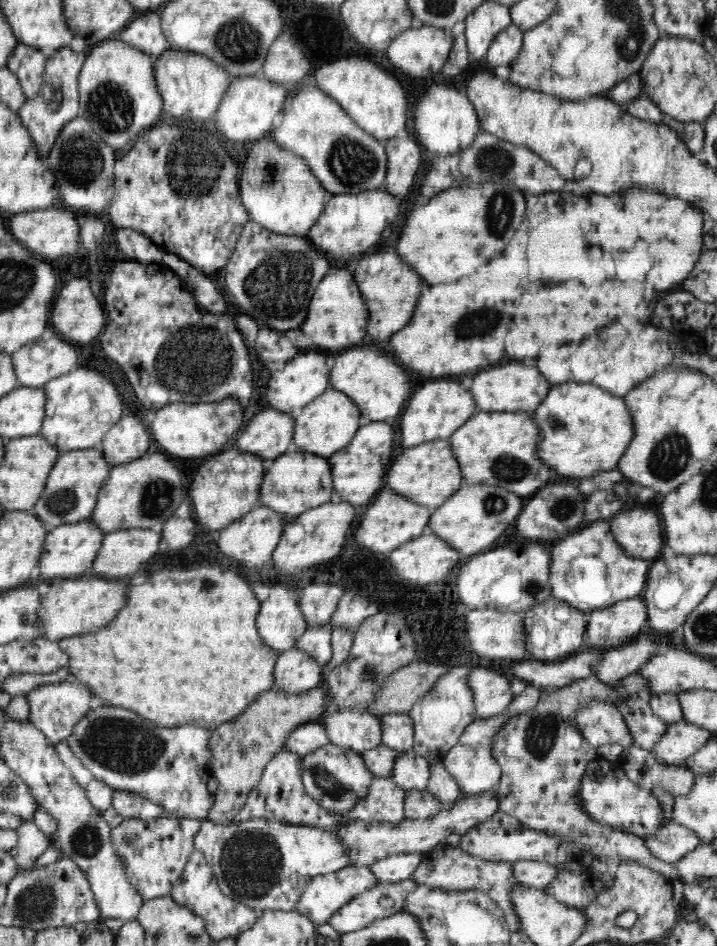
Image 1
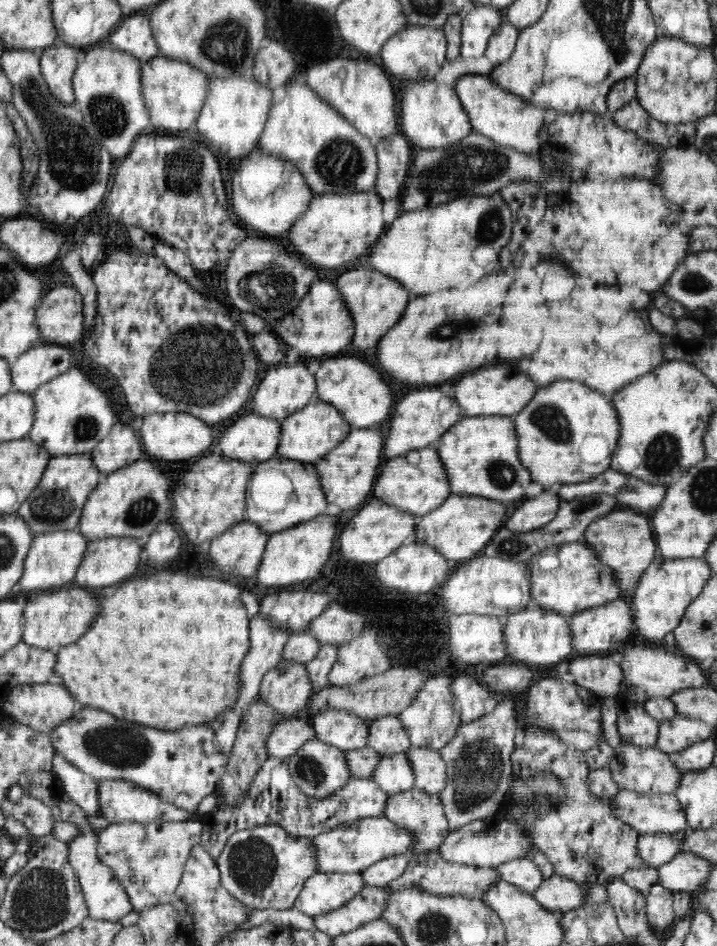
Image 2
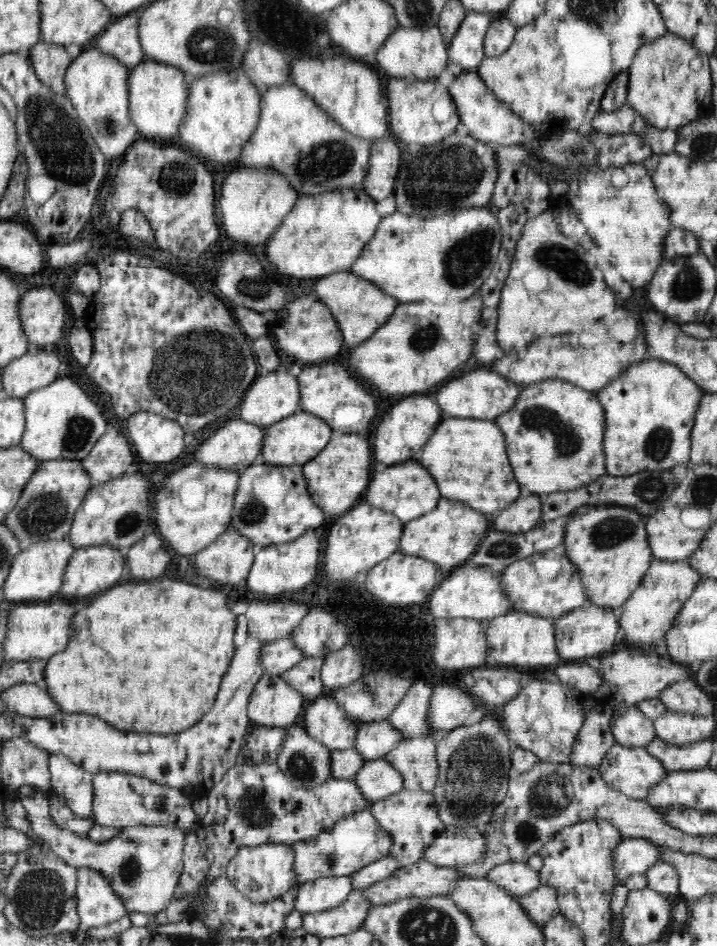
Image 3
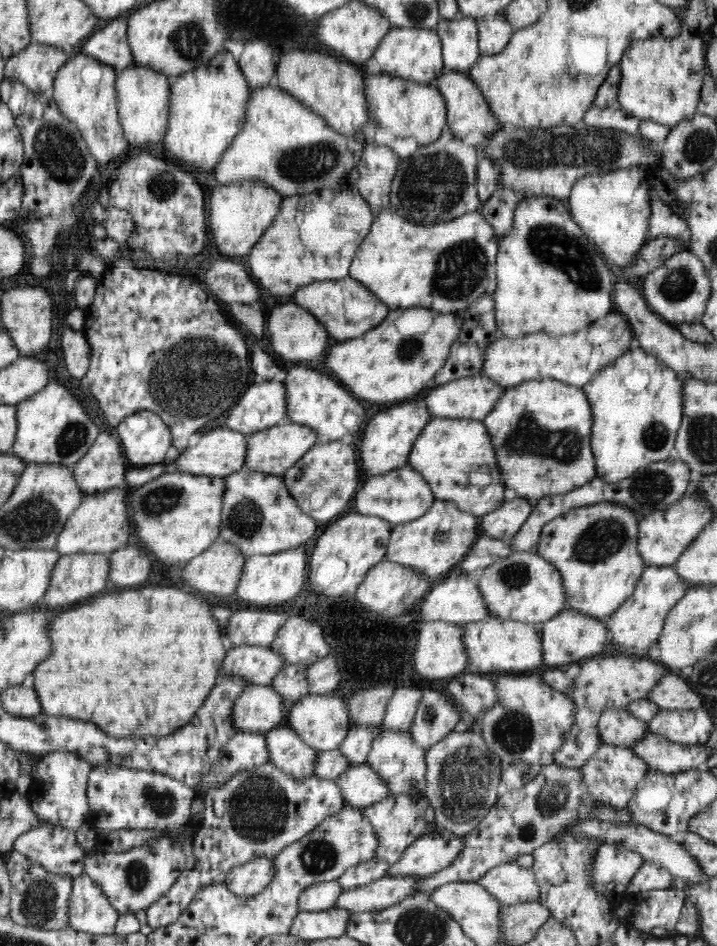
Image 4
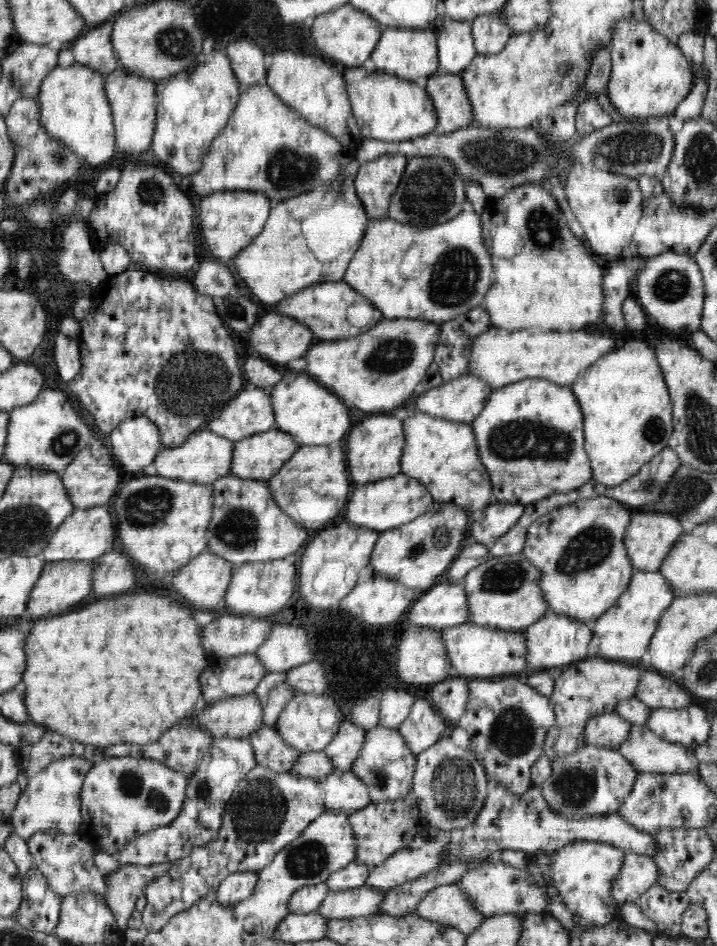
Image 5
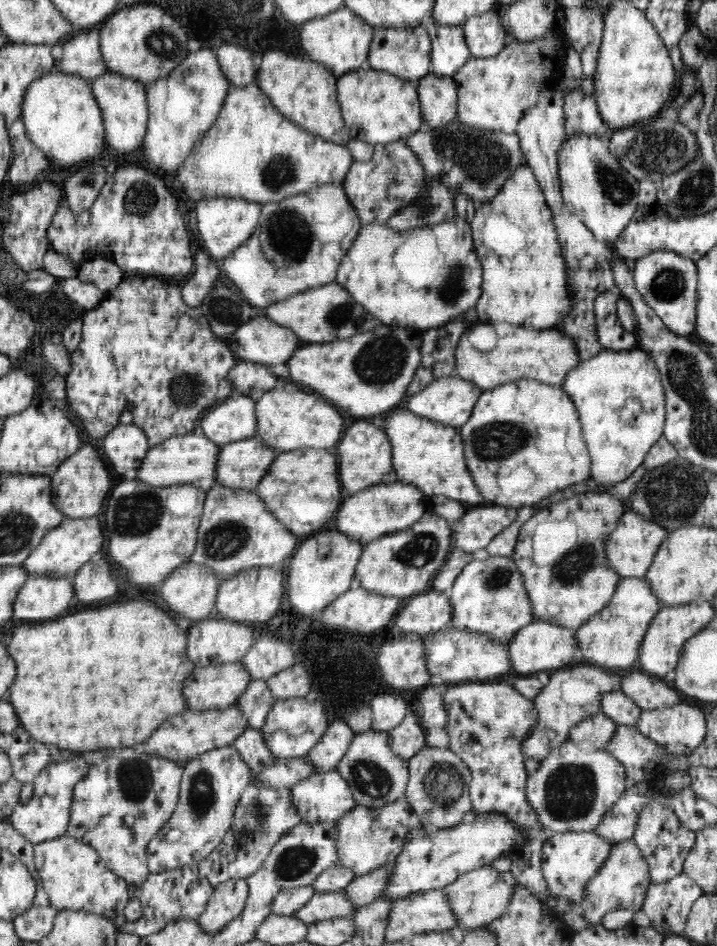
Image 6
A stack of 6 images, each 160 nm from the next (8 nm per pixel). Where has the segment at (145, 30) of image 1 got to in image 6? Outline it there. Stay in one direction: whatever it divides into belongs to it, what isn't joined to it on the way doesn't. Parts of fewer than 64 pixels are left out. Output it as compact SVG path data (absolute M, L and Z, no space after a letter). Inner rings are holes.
M100 28L71 35L63 45L63 59L55 61L54 70L91 80L108 72L100 51Z

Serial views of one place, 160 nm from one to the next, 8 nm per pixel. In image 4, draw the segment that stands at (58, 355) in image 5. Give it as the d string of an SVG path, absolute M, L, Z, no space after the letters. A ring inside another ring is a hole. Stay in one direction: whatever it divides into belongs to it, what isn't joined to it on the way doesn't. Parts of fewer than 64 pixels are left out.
M70 327L65 329L62 333L61 346L70 376L84 378L89 367L90 345L83 331Z

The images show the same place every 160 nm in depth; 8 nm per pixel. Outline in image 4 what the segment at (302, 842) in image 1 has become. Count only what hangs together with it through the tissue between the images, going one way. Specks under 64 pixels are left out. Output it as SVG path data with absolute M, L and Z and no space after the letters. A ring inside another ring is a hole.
M264 855L254 857L246 864L239 864L228 872L225 884L238 897L251 897L260 894L275 880L274 859Z

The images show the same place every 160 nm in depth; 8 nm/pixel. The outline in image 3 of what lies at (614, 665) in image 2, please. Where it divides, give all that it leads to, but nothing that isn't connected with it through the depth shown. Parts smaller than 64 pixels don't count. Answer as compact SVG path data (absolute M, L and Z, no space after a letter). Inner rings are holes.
M571 663L570 665L560 666L556 668L556 675L559 682L572 686L576 691L584 693L594 693L600 684L602 677L596 668L590 668L588 664Z

